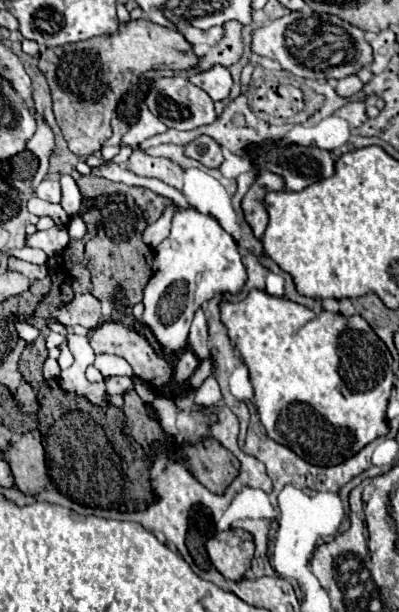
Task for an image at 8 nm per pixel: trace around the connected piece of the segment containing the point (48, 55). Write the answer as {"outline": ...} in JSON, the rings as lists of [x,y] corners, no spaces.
{"outline":[[[148,20],[120,24],[110,36],[98,36],[58,48],[42,48],[38,56],[38,70],[46,76],[52,90],[56,122],[66,134],[64,140],[68,142],[68,148],[80,156],[94,154],[112,136],[112,114],[118,100],[126,94],[134,74],[142,74],[150,68],[186,70],[196,64],[198,56],[192,54],[190,44],[180,32]]]}

